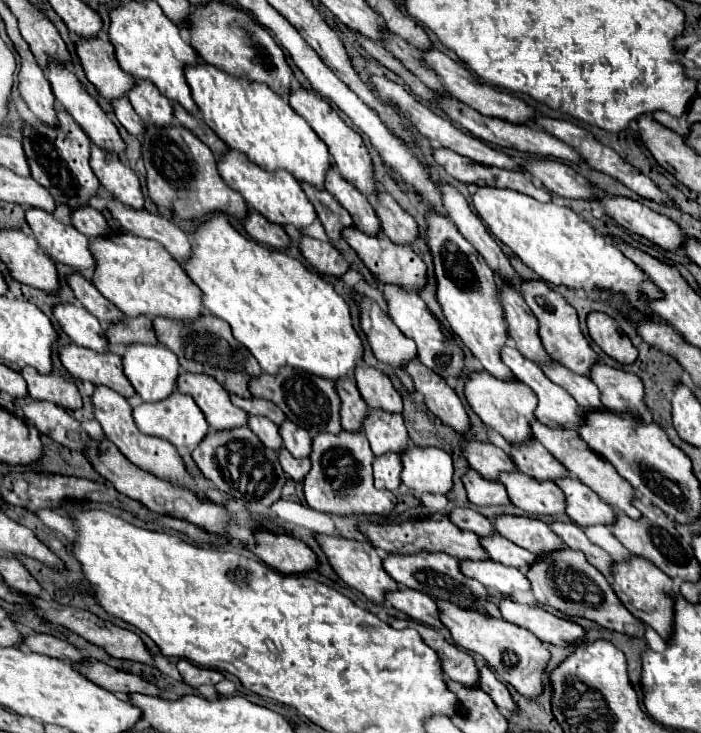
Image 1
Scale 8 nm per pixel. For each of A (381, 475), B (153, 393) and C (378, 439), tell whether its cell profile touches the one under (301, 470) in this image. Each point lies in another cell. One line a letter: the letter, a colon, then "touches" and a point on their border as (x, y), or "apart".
A: apart
B: apart
C: apart

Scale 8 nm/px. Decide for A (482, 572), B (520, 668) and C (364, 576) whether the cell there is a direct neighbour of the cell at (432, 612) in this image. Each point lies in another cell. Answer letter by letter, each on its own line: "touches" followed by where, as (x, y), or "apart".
A: apart
B: touches (438, 613)
C: touches (388, 589)

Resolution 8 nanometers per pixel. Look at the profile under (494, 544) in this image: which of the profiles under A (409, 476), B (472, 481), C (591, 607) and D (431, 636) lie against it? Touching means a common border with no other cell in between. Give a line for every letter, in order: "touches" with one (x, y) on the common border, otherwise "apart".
A: apart
B: apart
C: touches (531, 563)
D: apart

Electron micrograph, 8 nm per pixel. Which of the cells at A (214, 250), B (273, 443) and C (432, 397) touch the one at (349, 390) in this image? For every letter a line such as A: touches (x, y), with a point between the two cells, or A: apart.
A: touches (343, 376)
B: apart
C: apart

